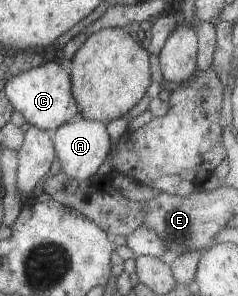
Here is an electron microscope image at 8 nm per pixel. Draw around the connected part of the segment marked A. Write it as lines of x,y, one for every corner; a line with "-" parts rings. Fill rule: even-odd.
77,117
67,124
62,124
52,138
57,157
62,165
61,172
74,180
88,180
90,176
97,174
100,165
107,159
112,148
110,134
106,124

